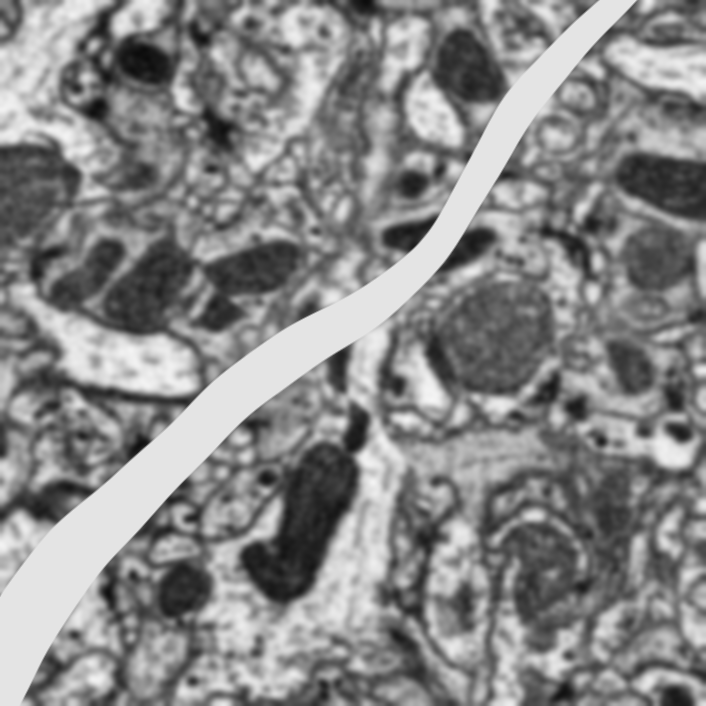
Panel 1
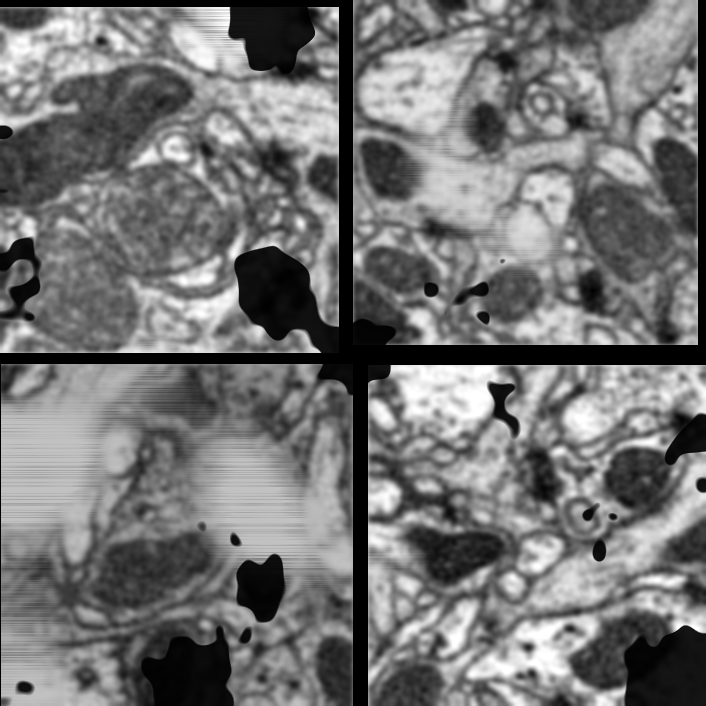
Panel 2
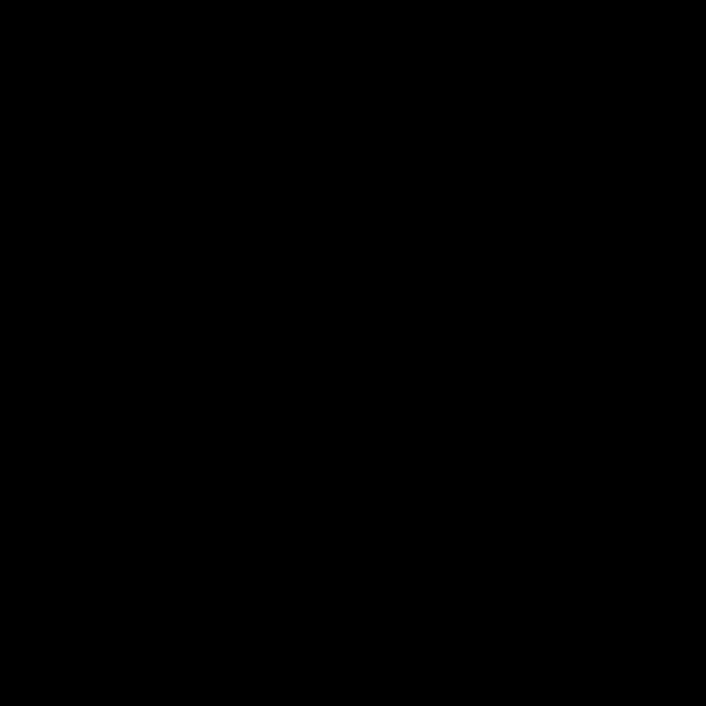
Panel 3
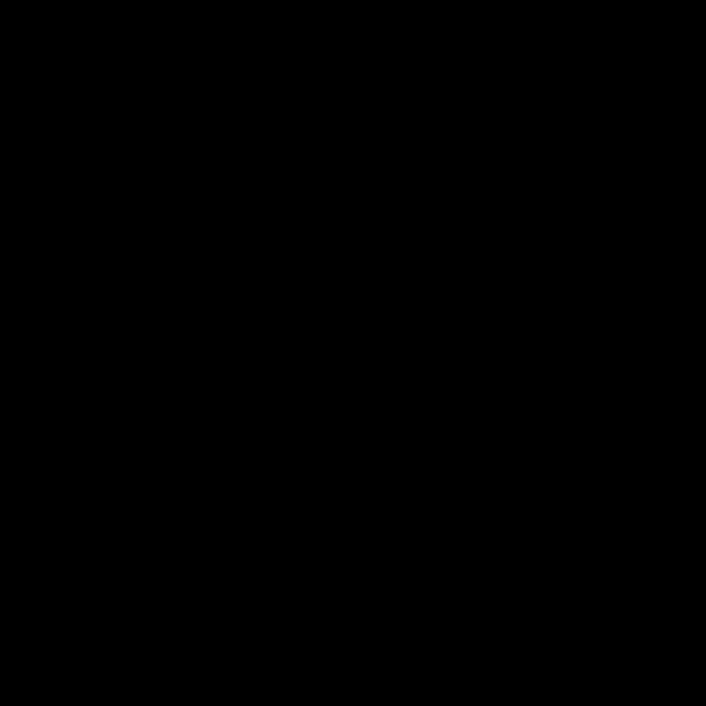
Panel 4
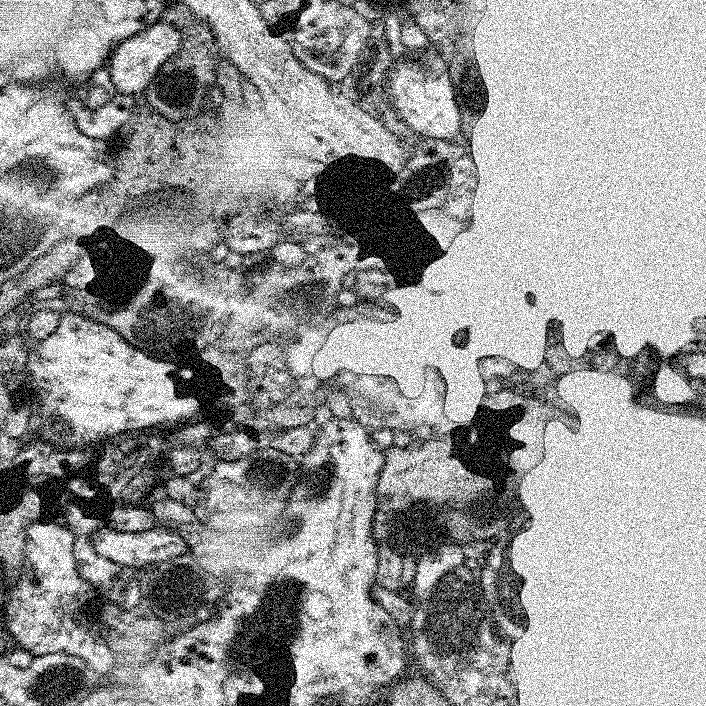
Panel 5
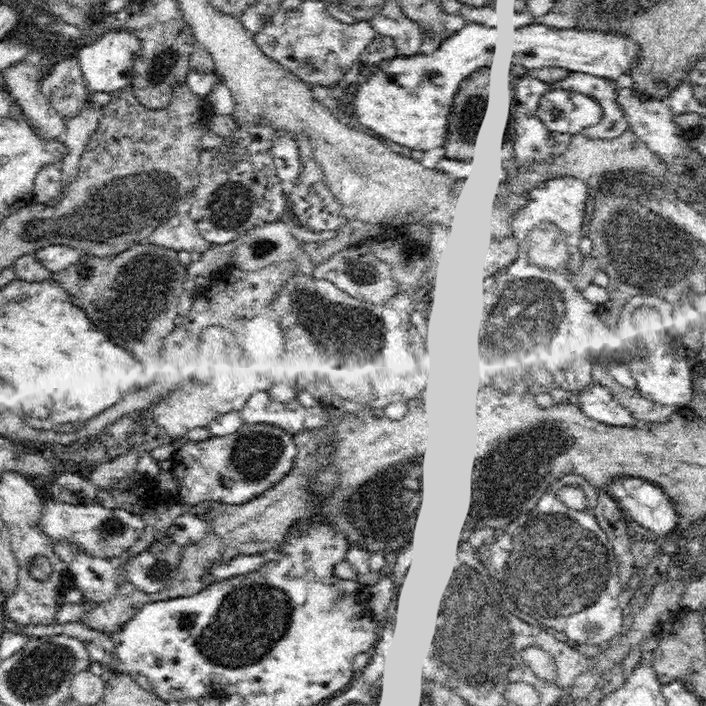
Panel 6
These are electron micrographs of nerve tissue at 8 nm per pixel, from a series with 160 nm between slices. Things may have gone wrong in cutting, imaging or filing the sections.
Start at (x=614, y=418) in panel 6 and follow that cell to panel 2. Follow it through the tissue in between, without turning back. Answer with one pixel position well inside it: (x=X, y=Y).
(x=193, y=44)

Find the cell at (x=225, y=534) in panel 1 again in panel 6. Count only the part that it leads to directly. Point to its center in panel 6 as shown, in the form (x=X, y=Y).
(x=234, y=469)

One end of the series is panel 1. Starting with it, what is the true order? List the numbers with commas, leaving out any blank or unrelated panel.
1, 5, 6, 2

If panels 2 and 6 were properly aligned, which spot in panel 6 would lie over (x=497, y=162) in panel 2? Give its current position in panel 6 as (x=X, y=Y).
(x=509, y=174)

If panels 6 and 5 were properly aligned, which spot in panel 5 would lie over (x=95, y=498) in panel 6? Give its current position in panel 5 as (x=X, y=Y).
(x=117, y=521)

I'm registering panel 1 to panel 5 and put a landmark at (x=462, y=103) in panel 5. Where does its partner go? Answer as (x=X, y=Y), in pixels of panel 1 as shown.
(x=453, y=98)

